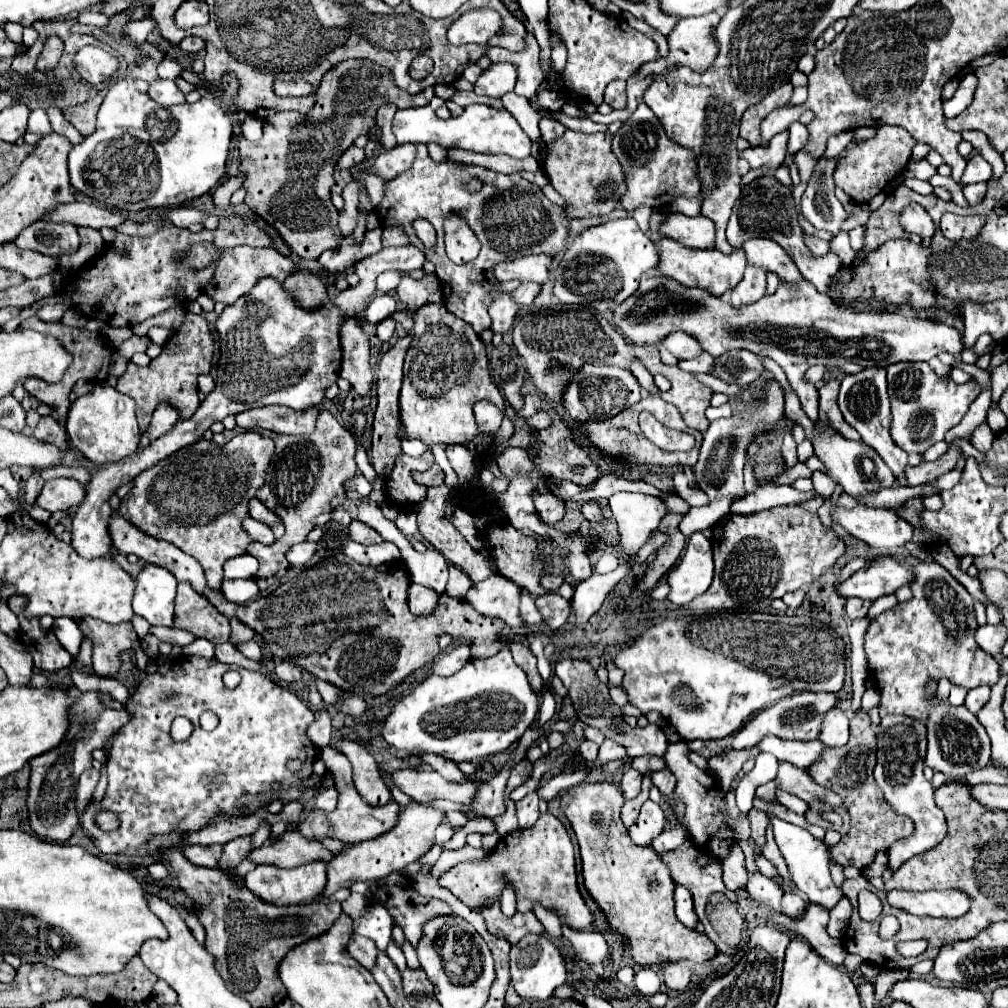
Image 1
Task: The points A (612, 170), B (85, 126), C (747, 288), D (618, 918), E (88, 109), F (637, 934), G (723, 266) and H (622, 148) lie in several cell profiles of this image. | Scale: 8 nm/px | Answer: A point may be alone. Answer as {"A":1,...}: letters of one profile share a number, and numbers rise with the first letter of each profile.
{"A":1,"B":2,"C":3,"D":4,"E":2,"F":4,"G":5,"H":6}

